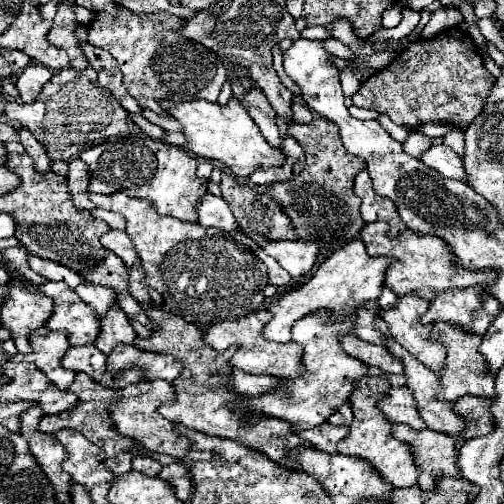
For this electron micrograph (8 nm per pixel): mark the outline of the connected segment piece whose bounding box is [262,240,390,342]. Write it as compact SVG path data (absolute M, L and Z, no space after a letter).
M354 240L346 244L344 248L336 250L330 258L326 258L318 270L312 274L312 278L280 296L276 302L270 304L272 320L264 326L262 336L272 342L290 342L290 328L296 320L314 314L318 310L326 310L332 314L336 322L342 322L344 306L350 310L350 314L362 306L368 300L376 300L380 296L380 290L384 286L384 272L386 264L390 264L390 258L372 258L366 254L366 248L360 240Z

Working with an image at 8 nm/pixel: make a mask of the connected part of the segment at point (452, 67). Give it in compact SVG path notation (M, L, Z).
M448 28L438 36L434 36L432 40L416 40L406 50L400 50L388 68L378 70L366 82L362 82L360 90L352 96L352 100L354 106L388 114L394 124L406 128L416 128L426 122L450 122L458 128L466 128L482 112L492 86L494 80L490 72L484 68L484 60L474 40L458 28Z

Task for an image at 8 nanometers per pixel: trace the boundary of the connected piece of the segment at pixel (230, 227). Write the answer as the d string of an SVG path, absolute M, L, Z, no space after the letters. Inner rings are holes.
M206 194L202 198L202 202L198 204L198 222L202 226L208 226L208 228L218 228L218 230L224 230L228 234L234 234L238 232L238 224L236 224L236 218L234 214L230 212L230 206L226 200L218 198L218 196L212 196L212 194Z

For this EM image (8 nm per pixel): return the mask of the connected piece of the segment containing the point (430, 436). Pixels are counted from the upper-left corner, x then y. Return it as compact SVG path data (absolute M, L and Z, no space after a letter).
M392 424L394 438L408 442L414 450L414 460L420 470L418 486L422 490L432 490L436 474L442 472L444 476L458 476L456 466L456 440L448 434L434 432L430 428L414 430L406 424Z

